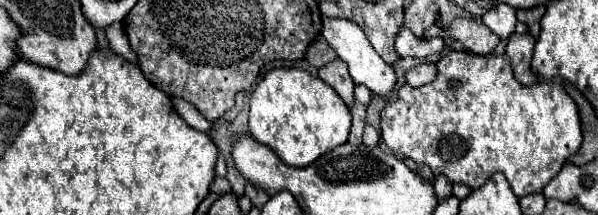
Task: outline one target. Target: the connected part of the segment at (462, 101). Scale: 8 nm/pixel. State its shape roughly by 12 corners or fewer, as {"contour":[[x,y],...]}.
{"contour":[[446,53],[404,85],[392,151],[482,187],[540,193],[582,145],[560,77]]}

